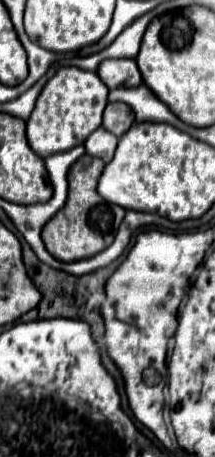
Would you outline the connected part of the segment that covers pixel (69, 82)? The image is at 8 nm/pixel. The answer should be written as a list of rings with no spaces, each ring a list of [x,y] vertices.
[[[62,67],[42,89],[36,107],[28,119],[26,135],[28,143],[46,159],[54,153],[68,151],[76,145],[82,145],[92,131],[102,125],[102,111],[108,103],[108,87],[100,81],[94,71],[82,71],[78,67]]]

